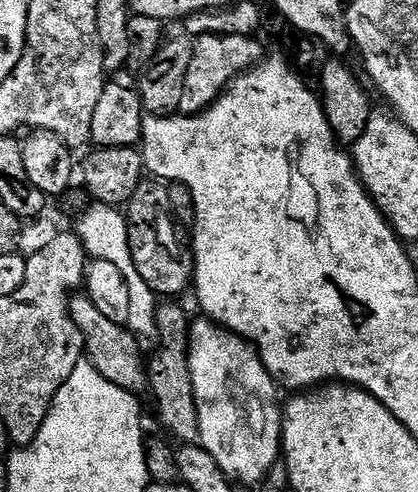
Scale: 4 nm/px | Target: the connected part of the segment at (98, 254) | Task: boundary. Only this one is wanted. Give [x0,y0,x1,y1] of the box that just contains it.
[75,203,160,351]

